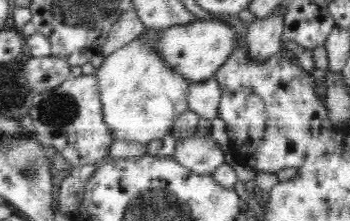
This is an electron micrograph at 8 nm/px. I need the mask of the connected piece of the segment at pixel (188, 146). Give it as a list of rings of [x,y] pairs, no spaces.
[[[195,132],[190,138],[177,140],[173,156],[190,172],[212,176],[214,170],[225,162],[224,151],[210,132],[208,136],[200,136]]]

